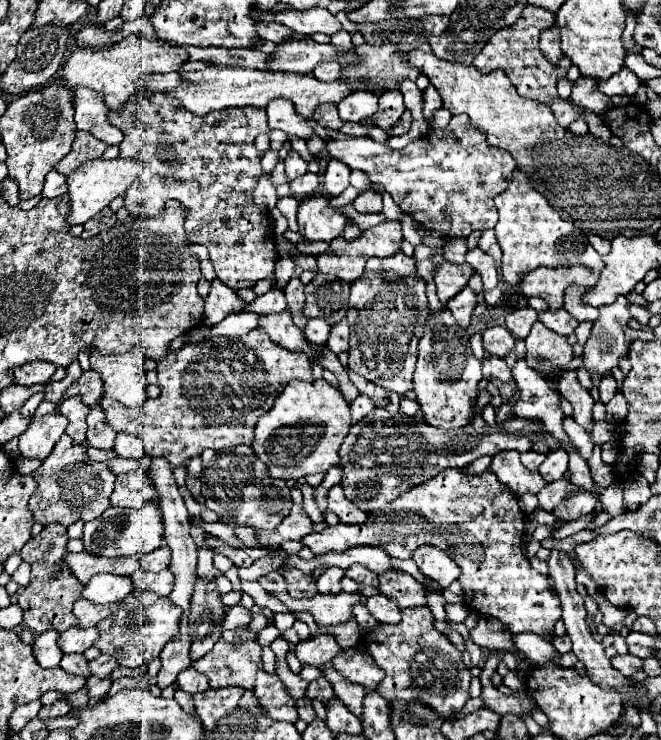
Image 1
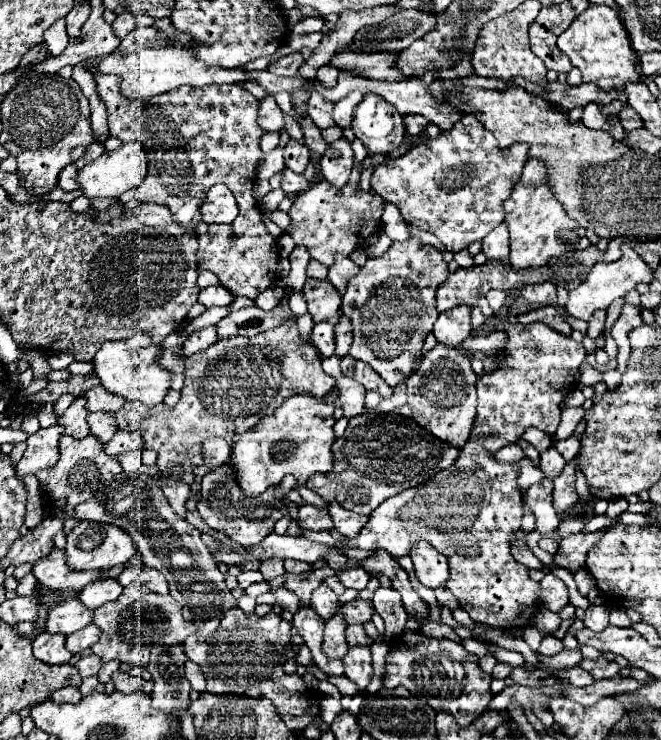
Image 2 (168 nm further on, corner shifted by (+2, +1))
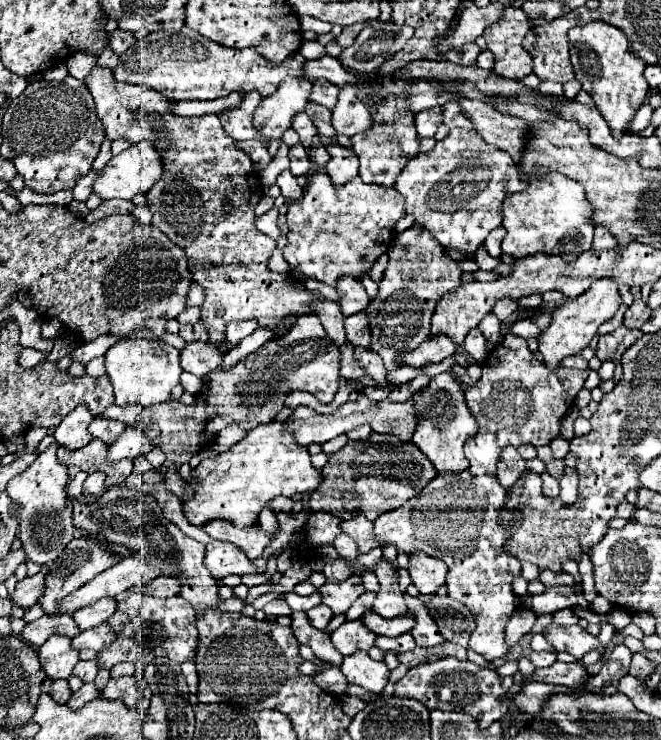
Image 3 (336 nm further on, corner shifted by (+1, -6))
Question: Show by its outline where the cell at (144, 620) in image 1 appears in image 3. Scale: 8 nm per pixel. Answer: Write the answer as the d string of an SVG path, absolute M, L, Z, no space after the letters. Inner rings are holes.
M140 591L132 593L128 599L120 601L114 615L106 621L110 629L116 633L116 639L110 647L98 651L96 663L98 669L110 669L116 663L142 661L144 653L152 657L168 657L176 663L192 661L198 645L198 629L194 627L196 613L180 595L168 599L156 599L150 595L142 595Z

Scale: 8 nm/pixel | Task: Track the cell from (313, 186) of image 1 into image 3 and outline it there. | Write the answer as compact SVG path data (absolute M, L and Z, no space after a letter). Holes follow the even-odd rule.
M288 169L278 175L278 187L282 189L282 195L284 195L288 201L296 201L296 199L300 199L302 193L304 193L302 187L298 185L296 177L294 177Z

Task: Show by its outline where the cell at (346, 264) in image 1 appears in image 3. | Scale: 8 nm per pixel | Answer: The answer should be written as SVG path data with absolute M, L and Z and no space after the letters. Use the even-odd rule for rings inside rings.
M342 275L336 283L336 291L340 295L338 303L342 307L342 313L344 315L352 315L352 313L358 313L358 311L364 311L366 305L368 305L368 295L362 287L362 283L358 279L350 279L348 275Z

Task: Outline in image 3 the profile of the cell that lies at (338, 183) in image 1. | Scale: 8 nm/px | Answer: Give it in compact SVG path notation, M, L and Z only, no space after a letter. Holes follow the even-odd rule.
M330 143L326 145L326 149L330 153L326 173L334 185L348 183L352 177L358 175L358 157L350 149L342 147L340 143Z

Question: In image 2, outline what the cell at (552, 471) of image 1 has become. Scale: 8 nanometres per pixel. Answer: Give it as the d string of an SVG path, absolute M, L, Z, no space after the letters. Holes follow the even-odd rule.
M551 446L549 450L545 450L545 452L541 452L541 462L539 462L539 468L545 472L545 476L549 478L549 480L555 480L559 474L561 474L561 470L563 470L563 466L565 466L567 462L563 460L563 456Z

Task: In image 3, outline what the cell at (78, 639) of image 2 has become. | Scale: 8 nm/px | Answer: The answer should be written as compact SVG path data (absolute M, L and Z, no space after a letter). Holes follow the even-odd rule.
M106 623L98 625L98 627L92 627L88 631L82 631L78 633L74 639L72 639L72 647L76 651L80 649L92 649L92 651L102 651L104 647L108 647L110 643L114 641L114 633L110 631L110 627Z

